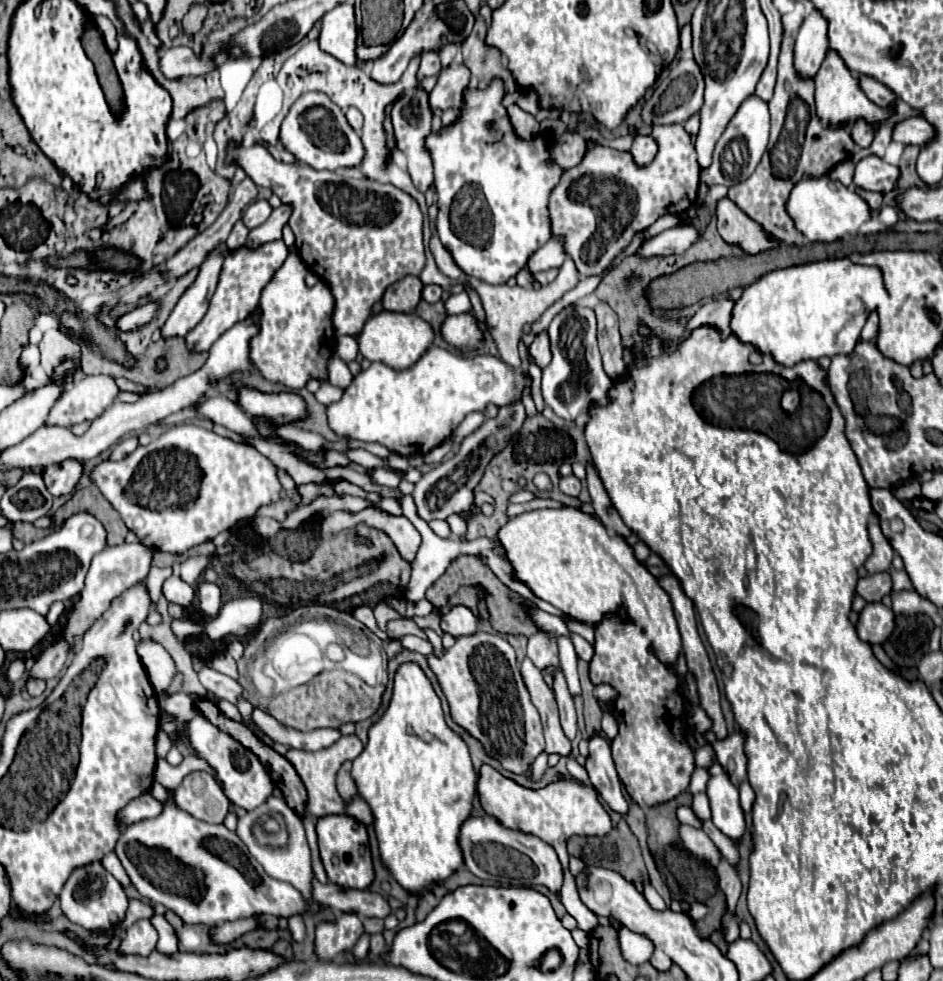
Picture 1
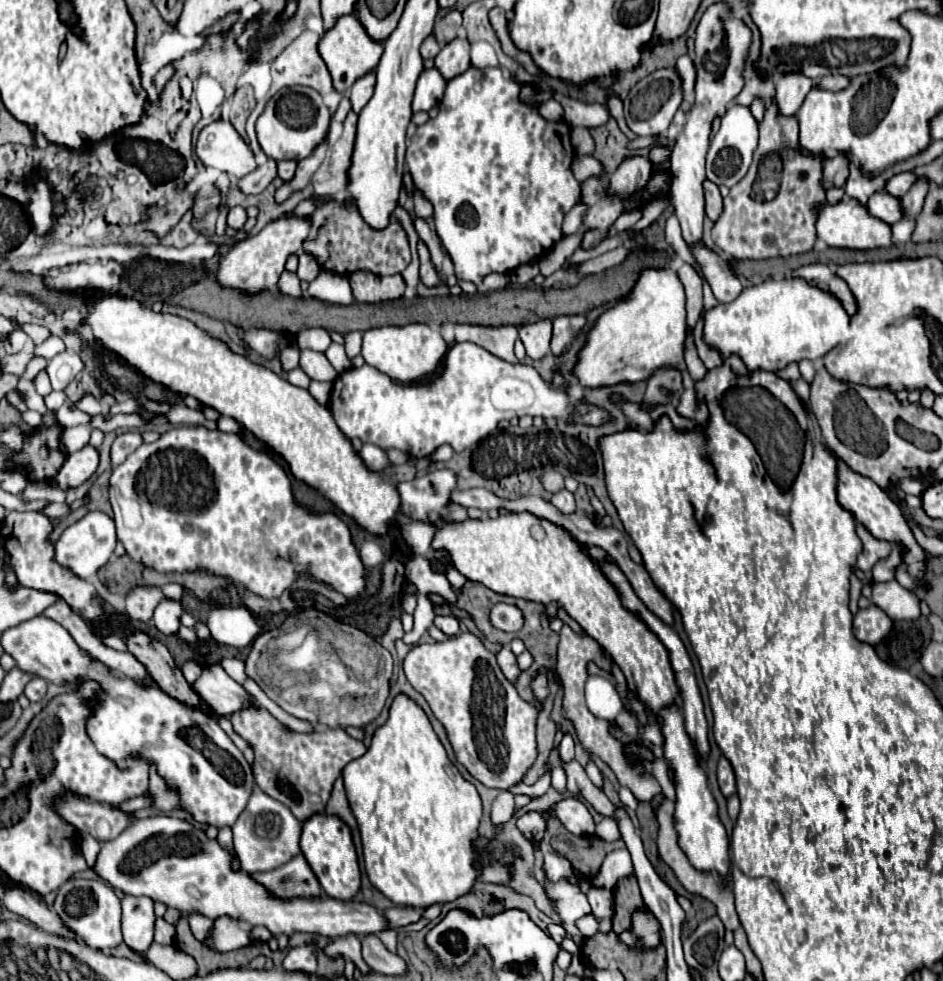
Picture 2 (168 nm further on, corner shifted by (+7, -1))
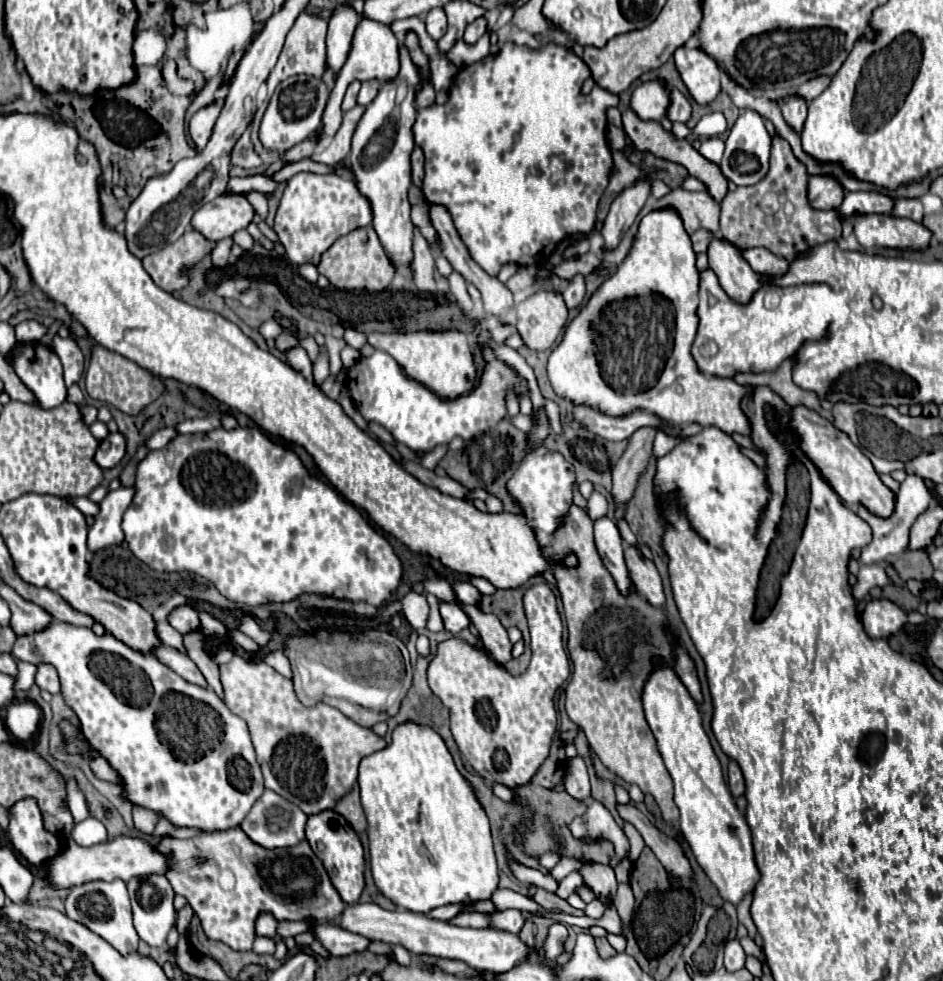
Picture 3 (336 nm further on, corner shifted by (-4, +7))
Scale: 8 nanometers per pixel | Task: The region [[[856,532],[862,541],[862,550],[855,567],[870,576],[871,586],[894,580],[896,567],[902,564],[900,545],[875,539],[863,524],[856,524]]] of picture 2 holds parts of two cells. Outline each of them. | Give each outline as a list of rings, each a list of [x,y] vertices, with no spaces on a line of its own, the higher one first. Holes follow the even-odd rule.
[[[856,524],[856,532],[862,541],[862,550],[859,552],[855,567],[869,575],[875,563],[887,558],[895,545],[875,539],[863,524]]]
[[[896,544],[885,559],[880,559],[870,571],[870,585],[888,583],[896,577],[896,567],[902,564],[902,548]]]

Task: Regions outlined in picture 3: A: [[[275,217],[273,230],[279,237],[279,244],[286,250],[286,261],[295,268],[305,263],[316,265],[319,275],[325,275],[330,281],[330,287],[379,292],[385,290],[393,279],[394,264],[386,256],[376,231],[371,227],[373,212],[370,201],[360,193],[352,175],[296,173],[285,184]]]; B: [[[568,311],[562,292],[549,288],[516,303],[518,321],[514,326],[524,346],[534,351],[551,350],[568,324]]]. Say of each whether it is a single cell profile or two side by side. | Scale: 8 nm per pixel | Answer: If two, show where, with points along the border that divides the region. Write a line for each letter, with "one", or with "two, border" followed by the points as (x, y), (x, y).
A: two, border (370, 226), (358, 227), (348, 234), (339, 237), (321, 255), (319, 263), (316, 265)
B: one

